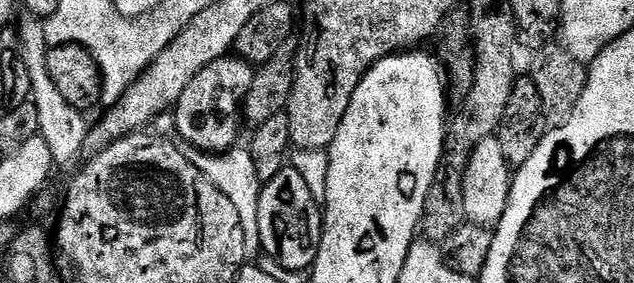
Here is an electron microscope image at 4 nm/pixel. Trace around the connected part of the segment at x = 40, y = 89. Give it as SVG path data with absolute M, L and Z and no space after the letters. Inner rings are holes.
M25 18L25 22L18 27L18 57L21 57L24 65L23 70L32 89L31 102L36 107L38 135L48 145L49 151L57 166L70 165L78 157L78 154L85 150L85 144L90 134L84 118L83 110L72 107L64 95L60 95L56 85L52 82L47 69L47 43L45 26L37 18Z

